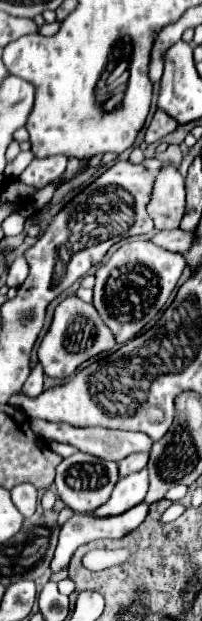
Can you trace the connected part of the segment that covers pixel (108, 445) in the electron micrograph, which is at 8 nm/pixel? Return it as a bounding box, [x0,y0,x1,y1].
[31,419,153,461]

